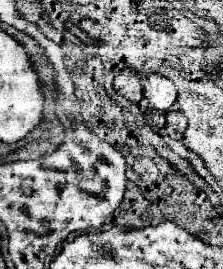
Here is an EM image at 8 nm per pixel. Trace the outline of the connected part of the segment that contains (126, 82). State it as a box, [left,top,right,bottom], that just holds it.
[112,69,142,103]

